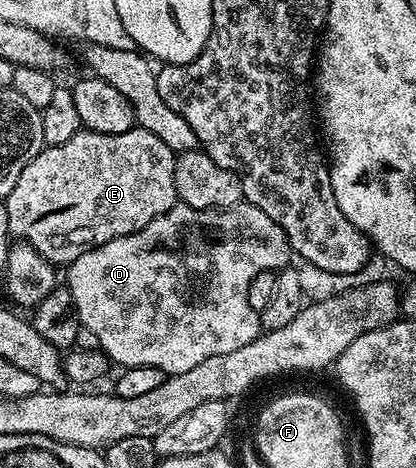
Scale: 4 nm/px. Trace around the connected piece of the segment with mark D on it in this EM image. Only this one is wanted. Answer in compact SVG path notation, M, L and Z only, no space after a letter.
M244 201L226 211L198 211L177 205L137 233L81 253L66 268L65 287L72 295L81 326L96 334L99 350L111 358L112 364L123 369L153 365L167 376L180 375L201 361L209 361L209 357L234 353L260 335L259 312L249 305L249 281L257 273L278 272L291 259L293 252L281 225L251 203Z

